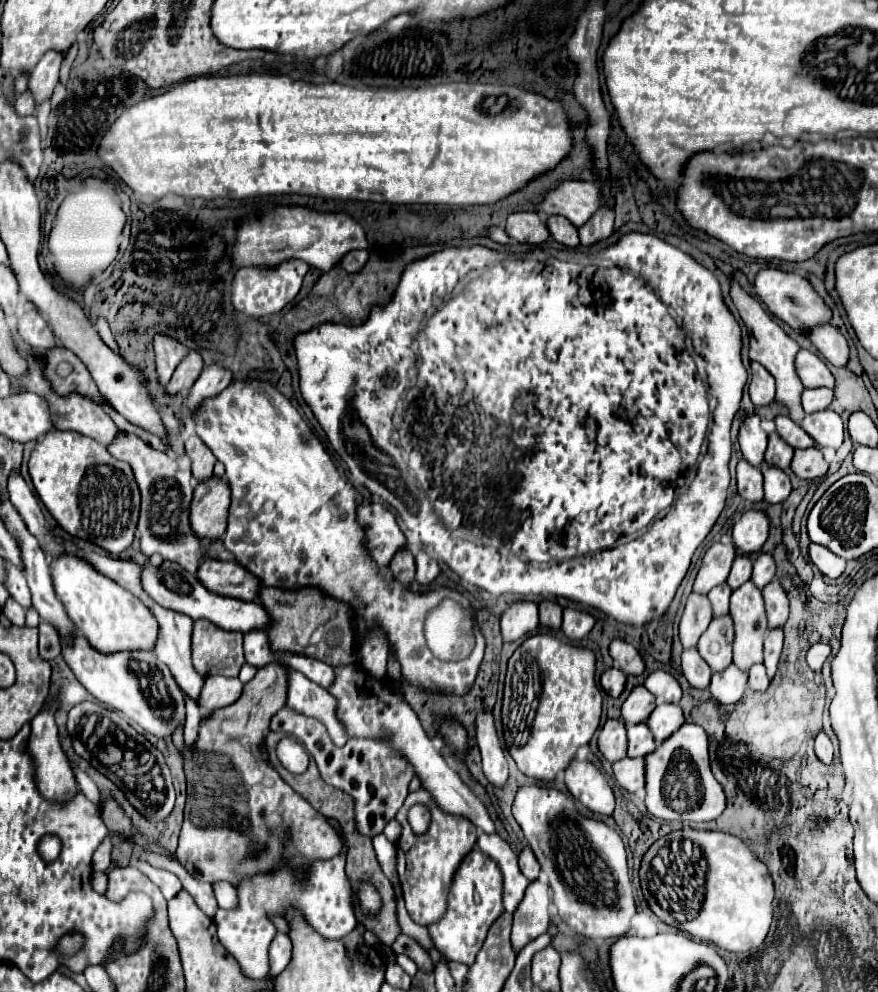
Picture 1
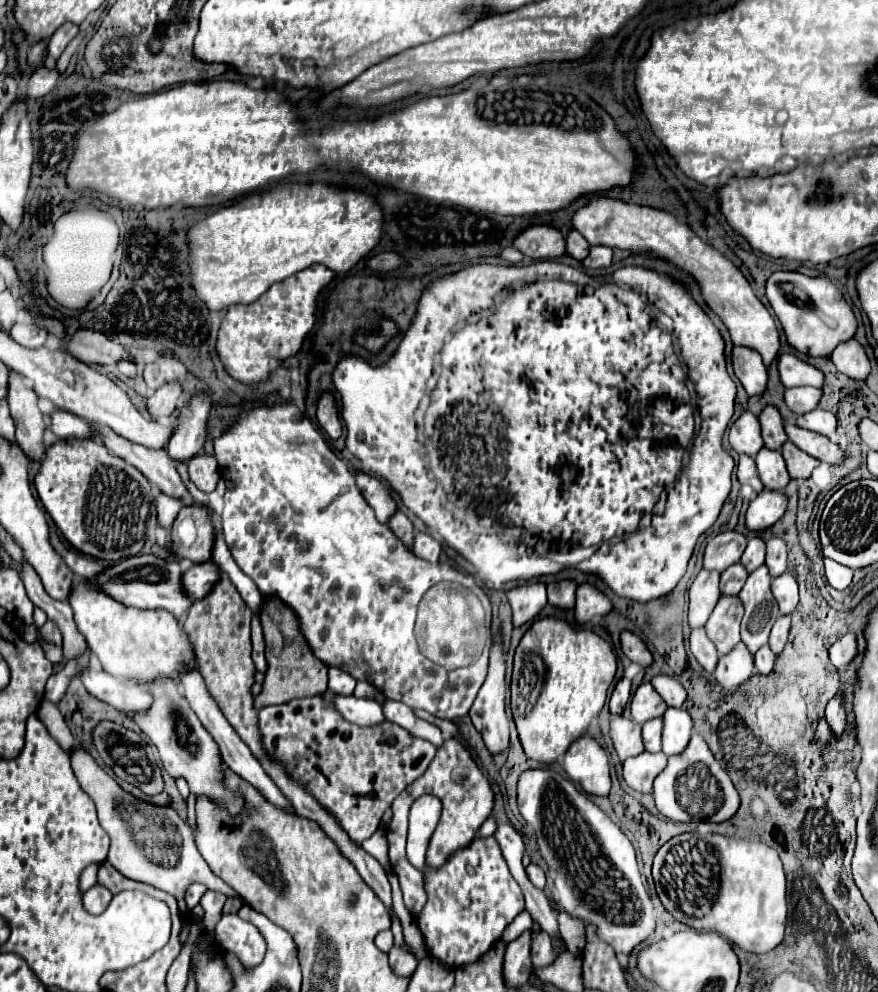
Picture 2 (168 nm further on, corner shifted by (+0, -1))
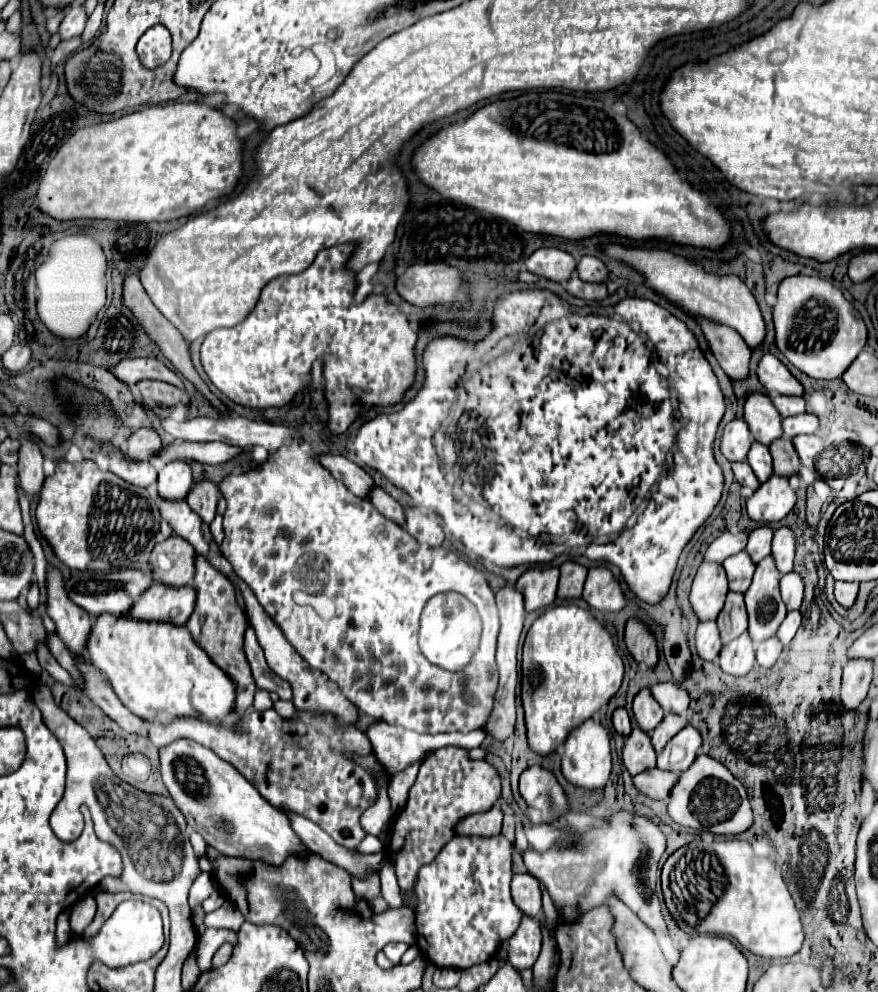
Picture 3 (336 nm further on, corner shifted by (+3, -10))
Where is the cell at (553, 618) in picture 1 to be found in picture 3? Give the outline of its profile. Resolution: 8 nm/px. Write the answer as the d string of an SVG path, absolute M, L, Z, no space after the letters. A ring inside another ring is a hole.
M566 562L560 566L560 580L558 580L558 598L580 598L584 578L588 570L580 564Z

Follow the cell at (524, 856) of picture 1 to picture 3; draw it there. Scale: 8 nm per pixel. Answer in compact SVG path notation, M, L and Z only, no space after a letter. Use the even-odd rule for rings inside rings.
M514 874L512 898L526 916L536 916L542 910L542 888L540 882L530 874Z

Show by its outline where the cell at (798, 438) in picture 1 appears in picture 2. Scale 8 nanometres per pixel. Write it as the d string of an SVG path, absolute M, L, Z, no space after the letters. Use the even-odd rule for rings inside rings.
M785 425L787 437L805 453L809 453L811 457L829 463L829 465L837 465L845 459L841 447L837 443L833 443L829 437L819 435L815 431L809 429L801 429L797 425Z

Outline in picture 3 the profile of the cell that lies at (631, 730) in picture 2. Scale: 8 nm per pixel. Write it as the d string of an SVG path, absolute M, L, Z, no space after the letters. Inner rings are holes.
M634 728L630 736L626 736L624 748L622 748L622 760L626 770L634 776L648 768L656 766L656 752L650 744L650 736L642 732L640 728Z

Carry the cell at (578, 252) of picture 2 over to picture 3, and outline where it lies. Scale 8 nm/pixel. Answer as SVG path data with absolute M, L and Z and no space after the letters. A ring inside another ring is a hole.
M582 256L576 266L576 272L586 282L606 282L606 276L608 276L604 262L596 256Z

